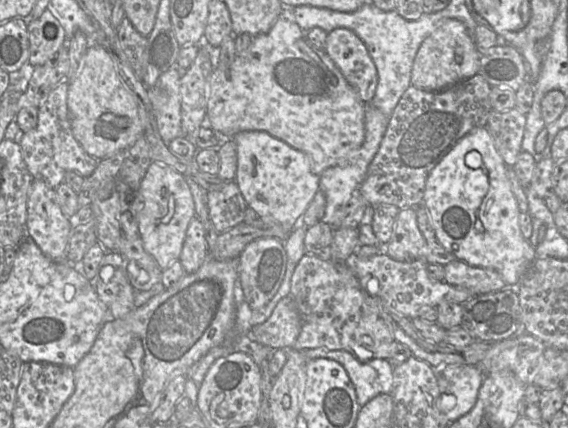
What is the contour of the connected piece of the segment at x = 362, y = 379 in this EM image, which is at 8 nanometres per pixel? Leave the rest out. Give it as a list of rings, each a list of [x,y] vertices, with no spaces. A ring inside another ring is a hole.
[[[315,348],[302,351],[308,360],[326,358],[340,363],[348,373],[356,391],[360,407],[374,397],[392,393],[394,365],[387,359],[360,361],[345,350]]]

